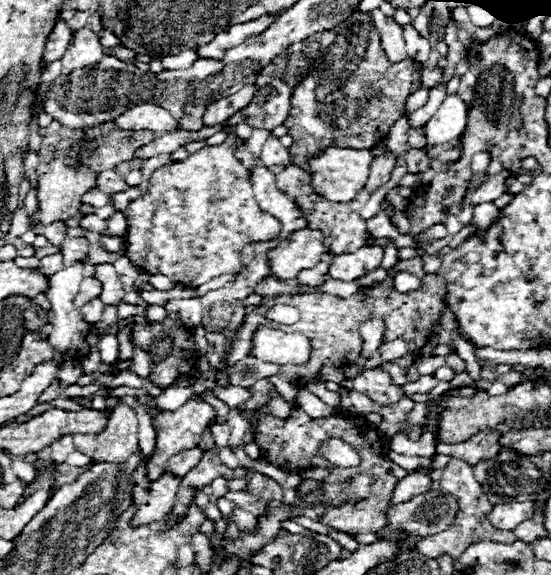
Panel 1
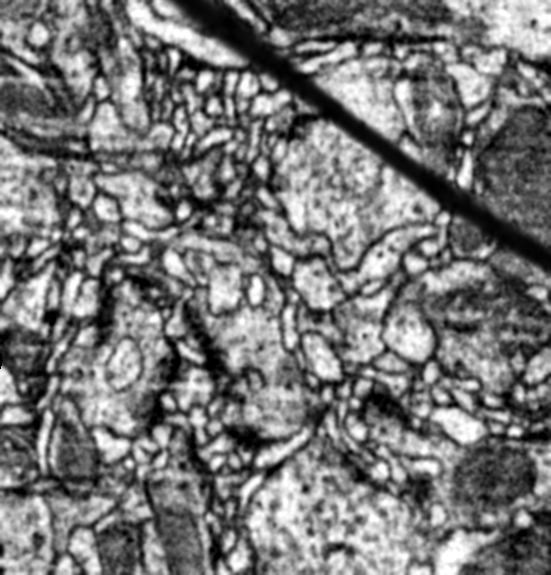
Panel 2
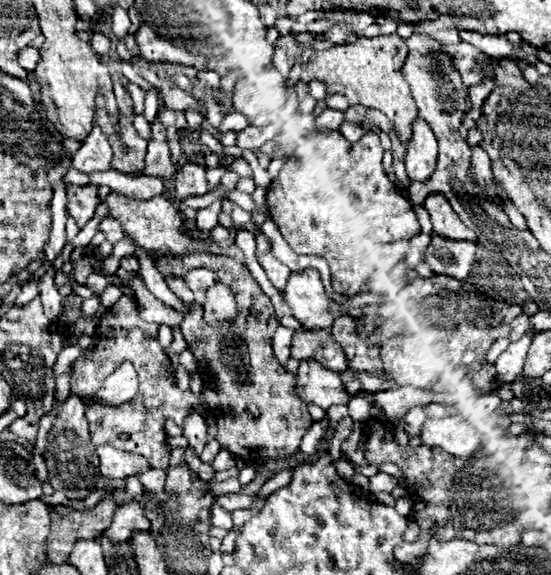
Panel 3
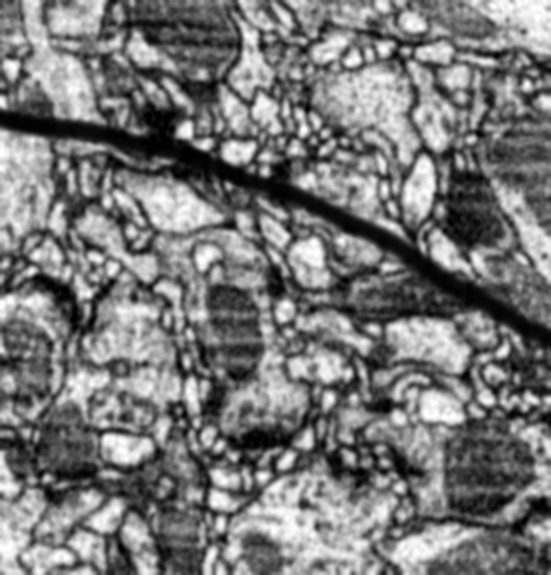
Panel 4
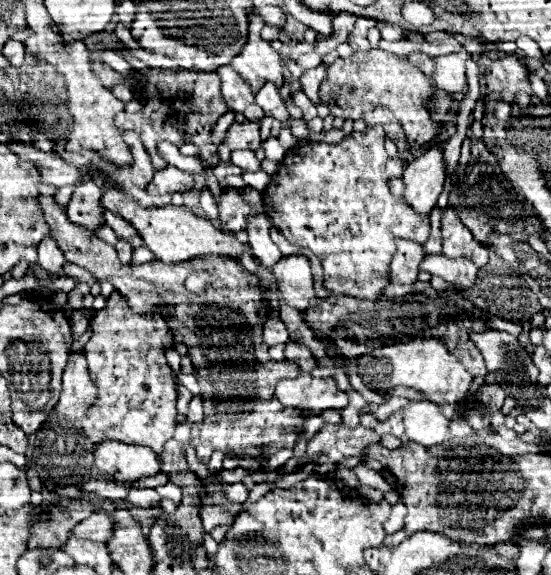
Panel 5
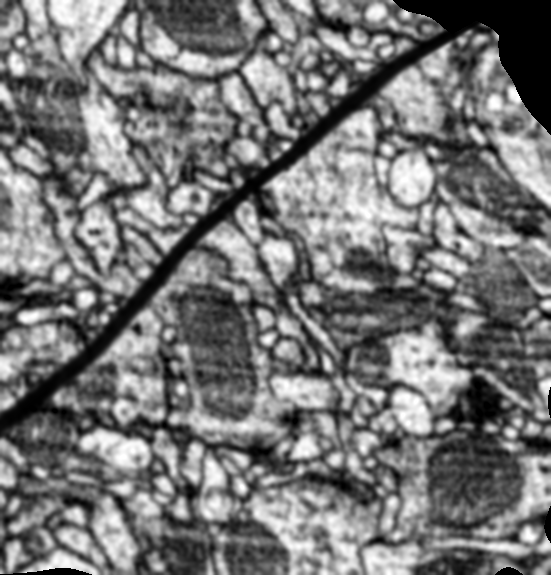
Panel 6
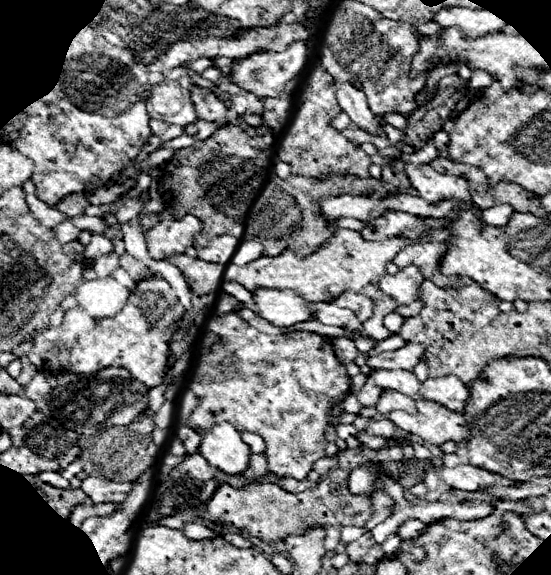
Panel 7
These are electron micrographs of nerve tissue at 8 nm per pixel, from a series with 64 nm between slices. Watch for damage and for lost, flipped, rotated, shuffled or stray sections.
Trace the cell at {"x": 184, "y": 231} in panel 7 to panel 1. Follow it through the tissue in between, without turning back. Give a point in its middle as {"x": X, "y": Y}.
{"x": 346, "y": 265}

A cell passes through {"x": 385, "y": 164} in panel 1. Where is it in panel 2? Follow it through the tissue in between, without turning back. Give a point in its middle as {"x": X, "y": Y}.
{"x": 388, "y": 362}

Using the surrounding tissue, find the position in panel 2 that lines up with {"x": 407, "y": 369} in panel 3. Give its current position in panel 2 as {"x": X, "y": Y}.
{"x": 407, "y": 352}

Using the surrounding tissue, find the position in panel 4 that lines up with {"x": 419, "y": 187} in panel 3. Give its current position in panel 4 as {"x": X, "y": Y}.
{"x": 416, "y": 216}

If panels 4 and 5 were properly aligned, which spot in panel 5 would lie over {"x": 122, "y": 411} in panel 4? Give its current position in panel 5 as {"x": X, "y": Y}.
{"x": 118, "y": 423}

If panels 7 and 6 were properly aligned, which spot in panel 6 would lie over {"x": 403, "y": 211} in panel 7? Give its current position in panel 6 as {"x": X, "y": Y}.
{"x": 141, "y": 258}

